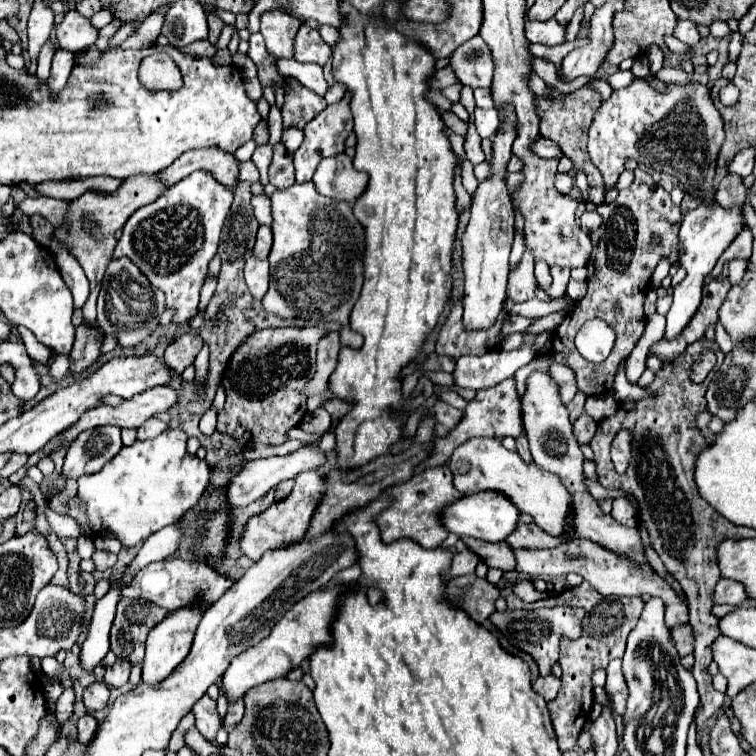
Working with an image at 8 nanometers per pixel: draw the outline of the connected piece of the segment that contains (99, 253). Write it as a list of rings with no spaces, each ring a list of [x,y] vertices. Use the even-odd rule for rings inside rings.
[[[156,174],[154,176],[132,176],[130,180],[122,182],[122,186],[116,192],[106,194],[106,196],[102,196],[96,190],[88,190],[80,198],[70,202],[64,220],[58,224],[58,228],[54,228],[54,238],[62,244],[62,248],[66,248],[78,260],[86,278],[90,280],[90,296],[82,308],[86,320],[96,320],[96,298],[100,292],[100,282],[102,282],[106,266],[112,258],[112,250],[116,246],[114,232],[126,224],[130,214],[134,214],[138,208],[154,202],[164,190],[166,188],[162,188],[162,182],[158,180]],[[86,222],[92,224],[90,230],[86,228]]]

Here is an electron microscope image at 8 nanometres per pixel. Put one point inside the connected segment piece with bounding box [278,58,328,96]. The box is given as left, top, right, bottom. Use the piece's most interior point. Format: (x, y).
(310, 75)

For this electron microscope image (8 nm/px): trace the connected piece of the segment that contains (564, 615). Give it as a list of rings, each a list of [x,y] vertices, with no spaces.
[[[554,606],[554,608],[538,608],[538,610],[506,610],[506,612],[494,612],[490,616],[490,622],[510,640],[510,644],[528,656],[534,658],[538,664],[540,676],[550,674],[552,664],[558,662],[560,652],[560,640],[562,638],[578,638],[582,632],[582,618],[586,612],[582,608],[568,608],[568,606]]]

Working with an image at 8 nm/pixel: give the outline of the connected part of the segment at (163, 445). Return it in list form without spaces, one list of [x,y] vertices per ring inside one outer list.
[[[166,428],[152,440],[122,448],[100,472],[78,478],[78,496],[86,504],[90,532],[114,532],[122,546],[132,548],[194,508],[208,486],[208,464],[186,452],[186,440],[182,430]]]

